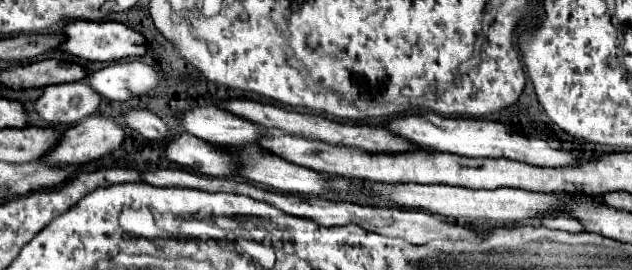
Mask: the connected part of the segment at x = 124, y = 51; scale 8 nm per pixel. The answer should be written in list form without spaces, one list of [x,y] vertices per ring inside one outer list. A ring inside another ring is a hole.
[[[77,21],[77,23],[67,23],[63,27],[63,35],[65,41],[57,47],[59,51],[85,59],[85,61],[119,61],[119,59],[127,59],[127,57],[137,57],[143,55],[147,51],[143,37],[123,25],[123,23],[115,23],[115,21],[99,21],[99,23],[85,23],[85,21]]]

